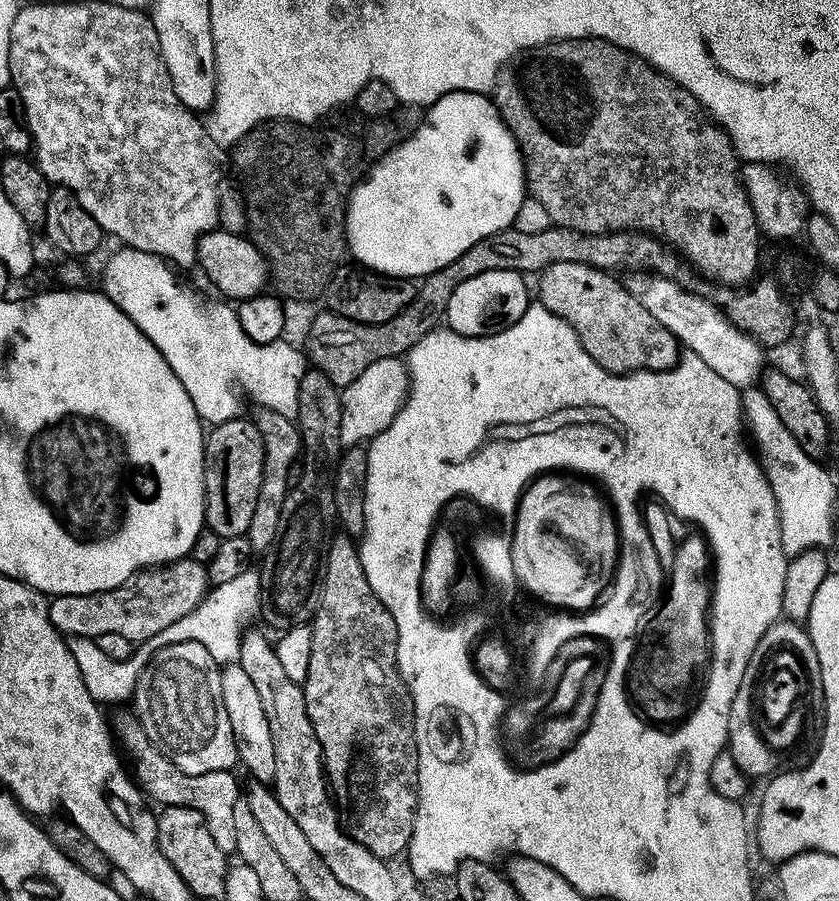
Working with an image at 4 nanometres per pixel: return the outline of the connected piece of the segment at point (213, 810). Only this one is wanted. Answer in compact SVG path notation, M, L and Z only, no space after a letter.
M128 710L128 712L120 712L117 714L116 724L114 720L114 736L115 739L119 742L119 745L121 742L121 744L124 746L125 749L123 748L123 751L126 753L126 756L127 756L126 751L128 751L128 756L130 759L132 759L132 766L130 762L131 771L134 773L134 779L137 785L139 785L139 787L142 789L145 797L152 799L153 796L153 798L156 799L158 802L157 805L160 806L167 806L169 804L173 804L174 806L186 806L187 808L193 808L194 810L198 810L198 814L202 814L202 818L206 818L206 826L210 826L210 834L214 838L214 843L217 844L217 846L219 846L219 848L222 849L222 851L224 851L224 853L226 854L235 853L236 838L234 836L234 806L239 800L242 799L242 784L239 784L239 782L236 781L234 777L232 777L233 773L231 771L211 772L210 774L186 774L182 770L178 770L178 766L174 766L174 762L170 762L170 758L166 758L165 756L163 756L163 754L161 754L160 751L157 750L156 747L152 745L152 743L150 742L150 738L146 734L146 730L142 726L142 722L138 717L136 717L135 711L132 710Z

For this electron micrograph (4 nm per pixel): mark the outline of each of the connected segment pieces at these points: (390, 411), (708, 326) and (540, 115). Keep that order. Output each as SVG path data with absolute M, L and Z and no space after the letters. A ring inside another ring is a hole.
M391 356L370 362L370 366L366 366L362 374L340 392L339 443L356 446L377 436L396 416L407 392L408 370L403 359Z
M633 272L627 279L628 293L634 298L638 298L638 302L642 302L642 306L646 306L646 310L650 310L650 314L654 314L654 318L658 318L658 322L662 326L666 326L666 330L670 330L670 334L674 334L674 338L678 342L684 342L688 332L697 328L696 340L700 344L690 348L691 355L702 358L702 362L711 364L714 374L718 374L718 378L730 382L737 390L751 389L759 381L762 369L766 364L764 361L765 349L748 337L745 332L734 328L711 300L697 296L695 292L666 276ZM715 328L720 332L728 332L728 340L732 344L720 344L719 338L712 333Z
M583 36L580 40L554 40L551 44L539 44L537 48L527 48L525 52L512 57L497 74L490 96L502 122L512 132L512 137L516 139L516 145L520 148L520 156L524 160L527 195L542 202L555 227L578 230L586 234L645 232L647 236L656 237L661 244L667 244L709 282L729 288L740 288L753 283L757 275L756 266L760 260L762 233L756 224L752 204L749 203L744 186L740 182L742 164L736 155L736 148L732 145L728 133L705 112L704 107L694 98L694 94L687 92L666 73L660 72L641 56L626 51L622 46L611 44L608 40L599 40L596 36Z

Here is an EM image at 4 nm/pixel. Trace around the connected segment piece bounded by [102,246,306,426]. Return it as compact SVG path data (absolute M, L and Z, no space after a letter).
M127 246L117 249L104 264L102 291L136 323L144 336L154 342L155 348L182 382L183 389L190 396L190 402L203 423L215 426L237 417L238 396L235 389L238 385L251 396L255 405L272 409L288 419L295 419L298 410L298 382L304 373L303 364L306 364L301 351L299 353L284 338L274 342L254 343L247 338L235 309L229 303L217 300L218 302L206 304L200 301L174 276L175 271L160 256Z

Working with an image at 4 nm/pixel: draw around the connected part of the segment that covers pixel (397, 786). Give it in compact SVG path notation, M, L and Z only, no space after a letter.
M344 536L331 537L324 553L324 571L320 582L320 597L316 603L316 610L310 621L312 633L310 634L310 658L306 670L302 674L302 687L304 701L306 702L306 714L314 726L314 734L320 743L320 749L324 755L324 774L328 777L329 789L334 793L335 803L342 813L342 823L347 835L353 836L366 850L370 850L375 856L389 858L396 856L407 849L412 841L412 831L416 821L416 805L418 803L418 746L416 745L416 715L414 714L414 702L410 690L400 673L400 667L396 661L396 623L388 612L388 607L374 594L374 590L368 585L366 574L362 570L359 555L340 556L348 548L348 540Z

